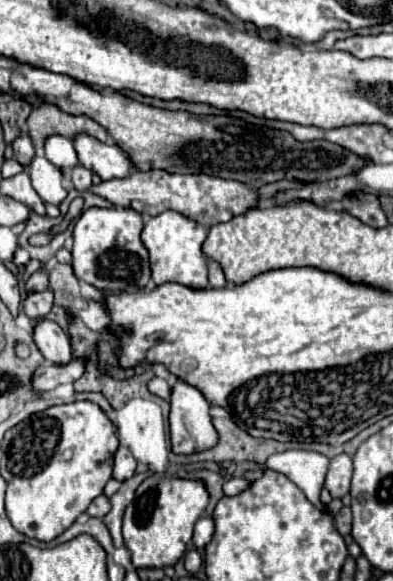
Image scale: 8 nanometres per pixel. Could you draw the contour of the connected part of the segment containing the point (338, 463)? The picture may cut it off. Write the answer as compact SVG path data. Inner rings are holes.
M337 455L331 459L325 487L333 497L343 497L349 493L351 485L351 475L353 475L353 461L349 455Z

